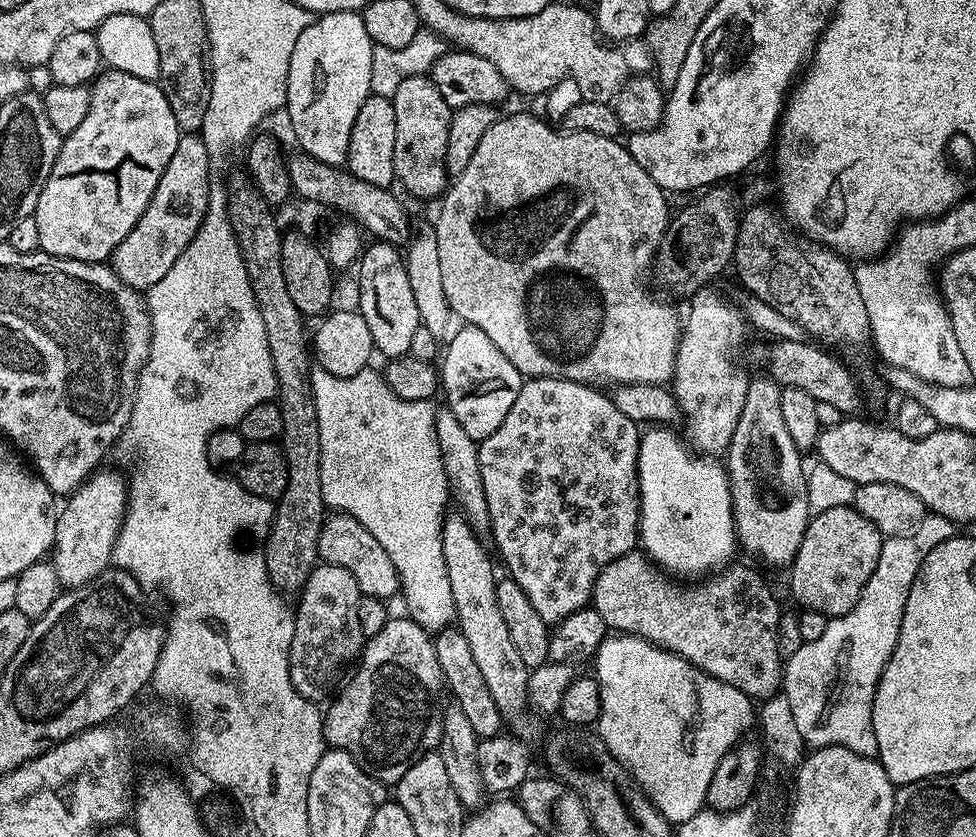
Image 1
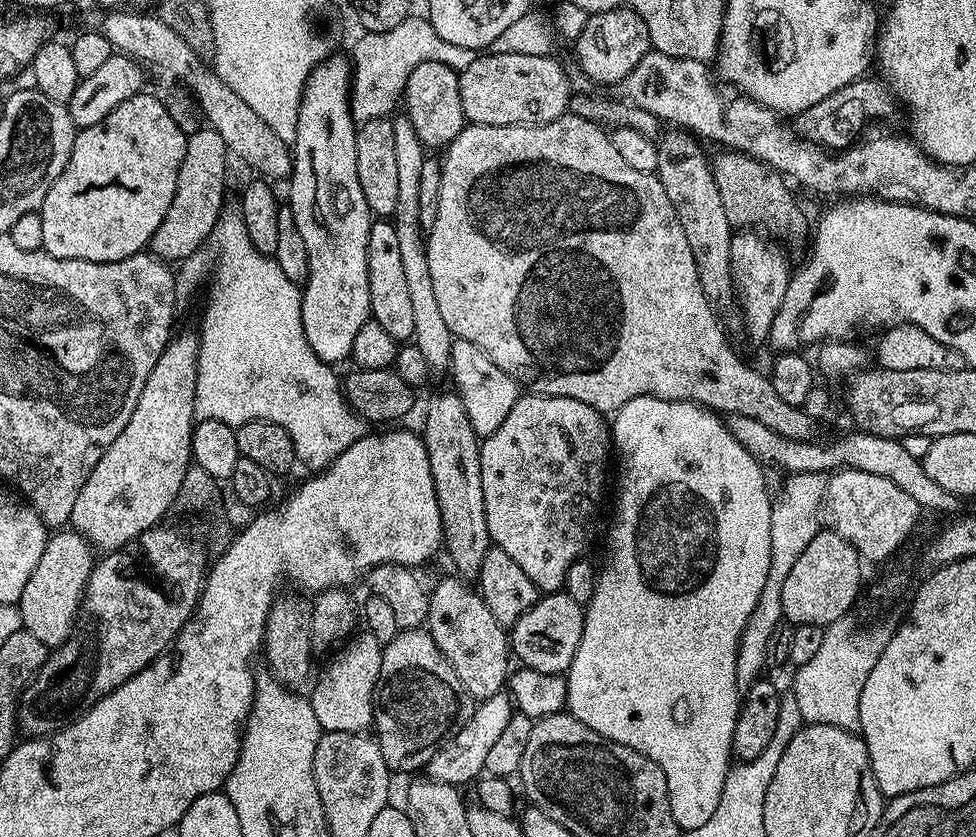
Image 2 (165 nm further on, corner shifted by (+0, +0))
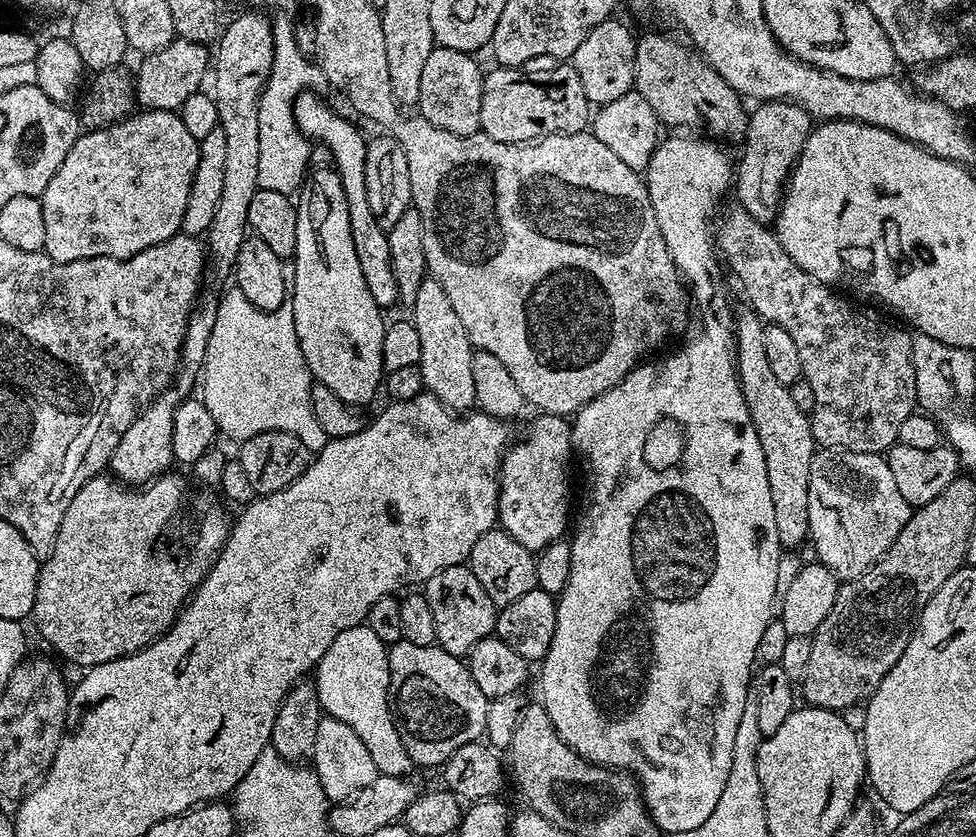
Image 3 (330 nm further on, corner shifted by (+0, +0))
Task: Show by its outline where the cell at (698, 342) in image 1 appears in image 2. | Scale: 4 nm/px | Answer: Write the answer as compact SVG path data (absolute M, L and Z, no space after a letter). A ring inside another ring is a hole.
M740 230L733 235L730 242L730 266L735 295L740 300L740 308L744 311L744 328L752 340L767 341L770 326L782 306L782 298L786 298L786 290L790 279L788 256L779 248L779 243L765 238L756 230Z

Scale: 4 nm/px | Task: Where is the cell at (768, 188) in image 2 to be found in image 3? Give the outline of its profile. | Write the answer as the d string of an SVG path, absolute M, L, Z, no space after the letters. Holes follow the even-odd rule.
M648 32L637 39L635 92L650 102L650 110L654 110L661 125L669 124L672 130L704 127L709 132L705 133L717 141L739 141L748 128L749 113L746 108L744 112L745 101L705 62L695 48L680 40L663 36L660 32Z

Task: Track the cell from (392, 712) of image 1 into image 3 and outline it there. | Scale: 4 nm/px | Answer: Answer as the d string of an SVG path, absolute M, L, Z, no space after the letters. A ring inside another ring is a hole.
M403 639L388 648L388 666L392 670L388 687L392 716L413 765L443 765L454 750L475 744L484 736L488 699L478 690L478 682L461 657L436 644L414 646L414 642Z

